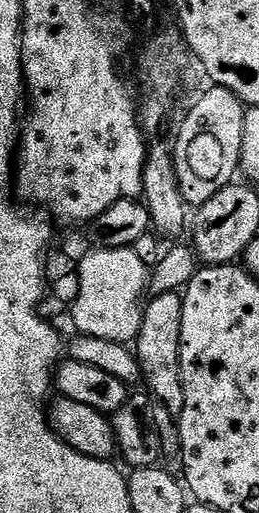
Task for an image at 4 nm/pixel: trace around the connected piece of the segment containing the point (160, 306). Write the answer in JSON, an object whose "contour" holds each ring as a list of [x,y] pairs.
{"contour":[[[169,292],[158,295],[151,301],[144,308],[142,326],[135,340],[135,354],[141,366],[144,390],[153,404],[153,420],[164,454],[176,456],[181,450],[179,425],[185,404],[181,380],[182,296],[178,292]]]}

